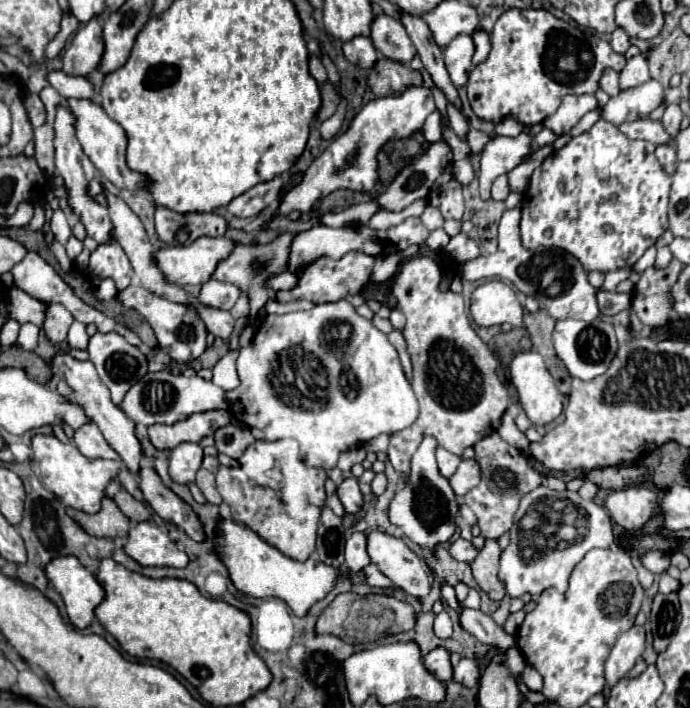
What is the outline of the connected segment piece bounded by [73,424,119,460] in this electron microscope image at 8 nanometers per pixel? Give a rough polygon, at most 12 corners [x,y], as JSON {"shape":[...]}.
{"shape":[[95,424],[75,430],[73,442],[87,458],[119,456]]}

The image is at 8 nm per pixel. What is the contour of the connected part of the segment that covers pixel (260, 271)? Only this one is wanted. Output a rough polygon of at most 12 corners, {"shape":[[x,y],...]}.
{"shape":[[293,234],[237,244],[213,278],[249,294],[251,314],[267,302],[265,280],[287,268]]}

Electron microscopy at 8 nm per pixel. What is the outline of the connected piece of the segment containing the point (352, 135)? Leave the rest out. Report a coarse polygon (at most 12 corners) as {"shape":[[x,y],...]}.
{"shape":[[425,86],[367,102],[277,208],[289,216],[335,190],[369,192],[377,154],[423,128]]}

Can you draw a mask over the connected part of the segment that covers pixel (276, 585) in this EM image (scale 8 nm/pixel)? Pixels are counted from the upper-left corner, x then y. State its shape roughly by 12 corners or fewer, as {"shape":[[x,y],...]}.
{"shape":[[231,518],[213,550],[233,586],[281,598],[303,618],[339,576],[359,572],[291,560]]}

